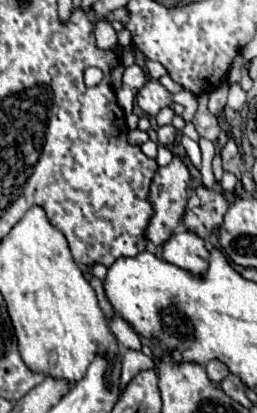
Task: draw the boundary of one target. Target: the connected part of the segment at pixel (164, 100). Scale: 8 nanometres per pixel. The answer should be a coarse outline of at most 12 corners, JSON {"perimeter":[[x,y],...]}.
{"perimeter":[[148,80],[136,102],[156,116],[172,104],[172,94],[158,80]]}

